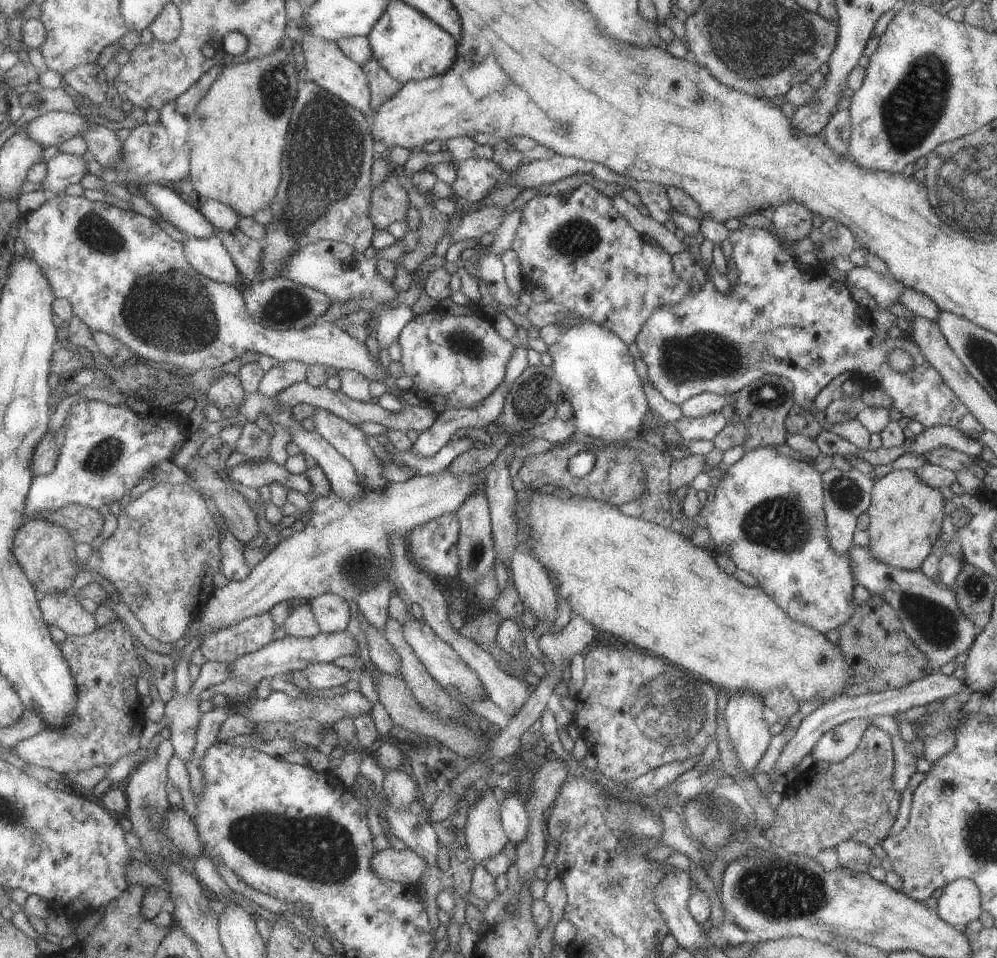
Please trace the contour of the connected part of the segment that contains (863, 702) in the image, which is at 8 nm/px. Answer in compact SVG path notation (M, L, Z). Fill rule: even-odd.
M937 670L931 672L926 677L920 678L898 689L880 693L866 693L865 695L856 697L848 697L845 693L841 693L825 701L813 712L805 715L796 728L796 733L783 745L770 775L778 772L782 774L787 772L791 767L798 764L805 754L810 752L817 739L825 731L849 719L868 719L870 716L877 716L877 714L893 716L894 714L906 711L908 708L920 707L927 705L929 702L933 702L933 700L939 700L939 698L944 699L945 697L968 691L971 694L970 688L962 680L958 680L953 674L947 676Z

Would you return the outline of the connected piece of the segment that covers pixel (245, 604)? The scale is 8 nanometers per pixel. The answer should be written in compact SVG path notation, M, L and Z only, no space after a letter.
M447 469L441 471L436 475L425 475L422 477L411 477L402 483L391 483L381 490L379 489L369 489L365 488L362 492L362 495L359 495L353 500L345 500L342 496L339 496L335 491L330 490L330 493L326 496L317 497L310 505L310 512L307 512L304 518L304 529L302 531L297 531L290 537L283 539L266 557L252 570L252 573L249 575L249 578L244 581L231 581L229 584L223 586L220 589L214 591L214 595L209 599L206 606L200 611L201 616L195 618L195 621L188 628L188 641L193 638L199 639L199 643L203 644L203 641L210 635L216 632L226 629L227 627L239 624L242 620L245 620L249 617L254 617L266 612L269 612L275 604L279 602L292 601L293 599L302 599L303 601L311 602L313 599L316 599L318 596L324 595L325 593L335 593L336 595L342 596L345 600L355 600L357 602L359 595L362 595L365 591L375 588L376 585L385 581L386 579L395 582L394 578L394 546L392 545L392 537L397 535L402 539L405 536L409 536L410 532L414 530L415 527L418 527L420 524L429 522L431 519L435 519L438 516L441 516L445 513L453 513L459 508L459 505L471 494L471 491L474 491L476 483L474 478L478 474L475 474L475 471L467 470L459 476L452 475Z

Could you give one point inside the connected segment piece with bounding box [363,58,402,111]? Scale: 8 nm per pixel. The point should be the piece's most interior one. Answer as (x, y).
(384, 87)

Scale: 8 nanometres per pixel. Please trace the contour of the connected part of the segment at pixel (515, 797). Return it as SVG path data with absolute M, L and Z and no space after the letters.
M506 793L500 804L500 821L509 841L517 846L526 835L528 818L519 793Z

